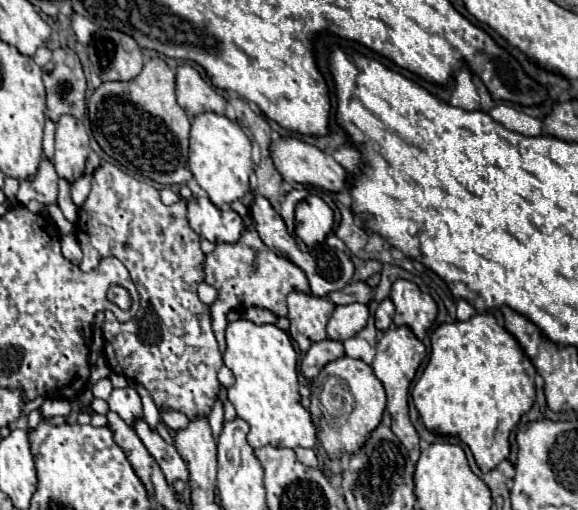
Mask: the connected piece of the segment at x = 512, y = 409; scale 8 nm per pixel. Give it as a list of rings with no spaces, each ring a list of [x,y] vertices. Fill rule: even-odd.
[[[475,314],[467,322],[441,324],[431,334],[431,356],[421,378],[413,386],[411,398],[429,432],[443,436],[457,436],[475,456],[477,466],[483,472],[493,470],[509,456],[509,434],[525,412],[535,402],[535,368],[523,354],[517,340],[497,324],[491,314]]]

